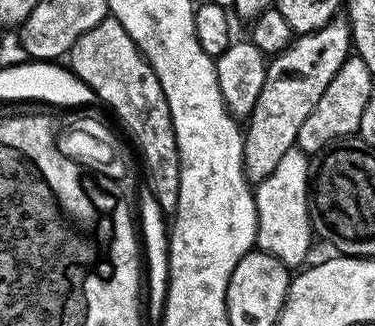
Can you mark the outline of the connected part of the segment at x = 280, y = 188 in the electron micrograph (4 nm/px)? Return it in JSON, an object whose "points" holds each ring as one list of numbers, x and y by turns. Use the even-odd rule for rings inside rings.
{"points":[[297,146,291,147,278,161,277,168,257,184,254,191,256,215,259,218,257,248,282,261,289,269,301,268,308,261,306,259,314,240,310,208,312,165,309,163,310,157,303,150]]}

